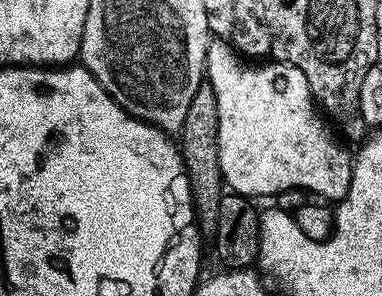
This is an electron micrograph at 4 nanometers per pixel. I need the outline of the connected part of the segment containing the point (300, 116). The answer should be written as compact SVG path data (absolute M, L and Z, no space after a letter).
M213 40L207 48L205 73L207 84L215 92L215 100L219 104L221 177L232 193L241 194L250 200L269 200L284 190L304 190L310 195L318 194L318 199L333 204L347 196L347 188L351 188L354 155L348 154L325 127L326 119L319 113L319 107L313 101L313 93L307 84L307 76L303 76L299 68L289 62L246 60L229 43Z

